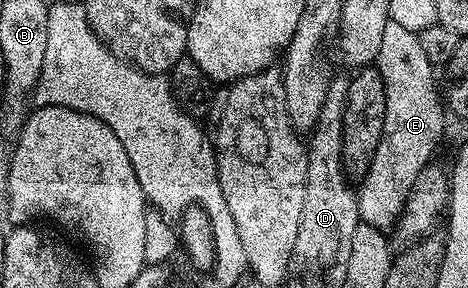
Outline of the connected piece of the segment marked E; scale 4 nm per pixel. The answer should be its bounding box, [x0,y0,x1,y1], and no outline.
[356,21,446,233]

